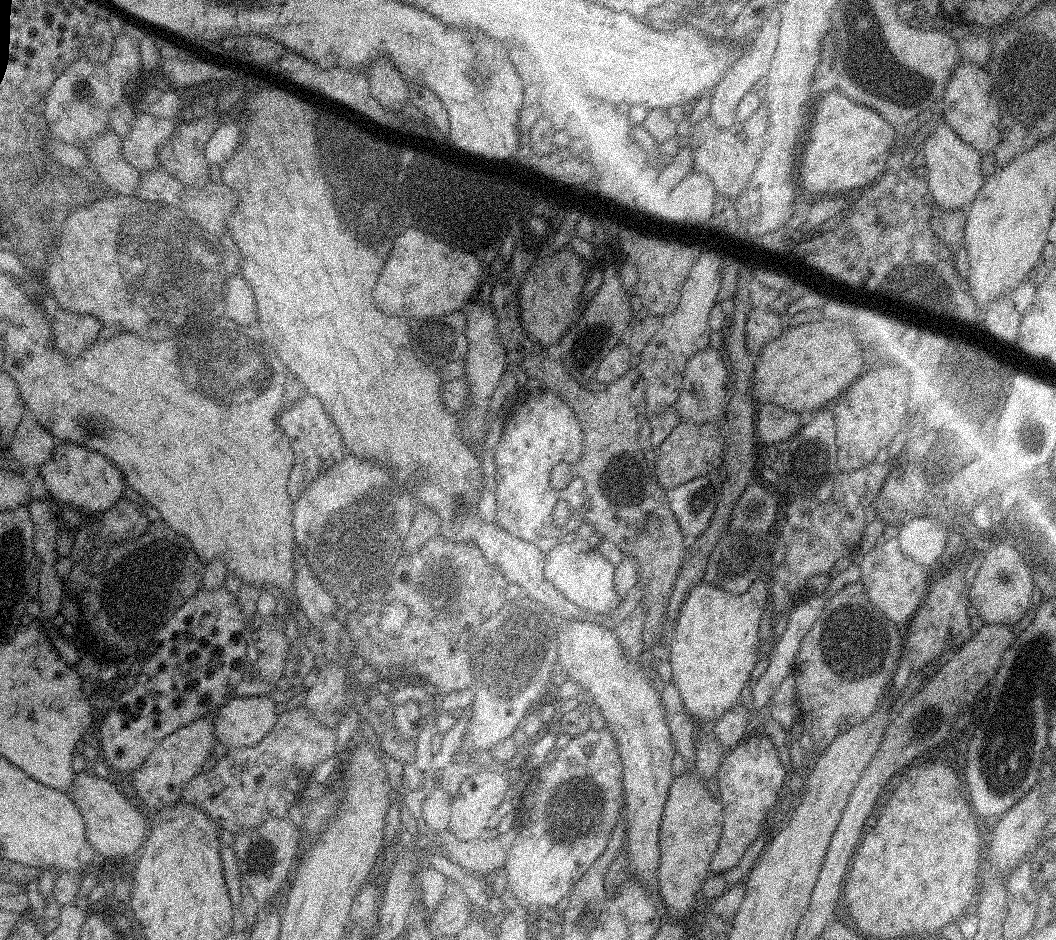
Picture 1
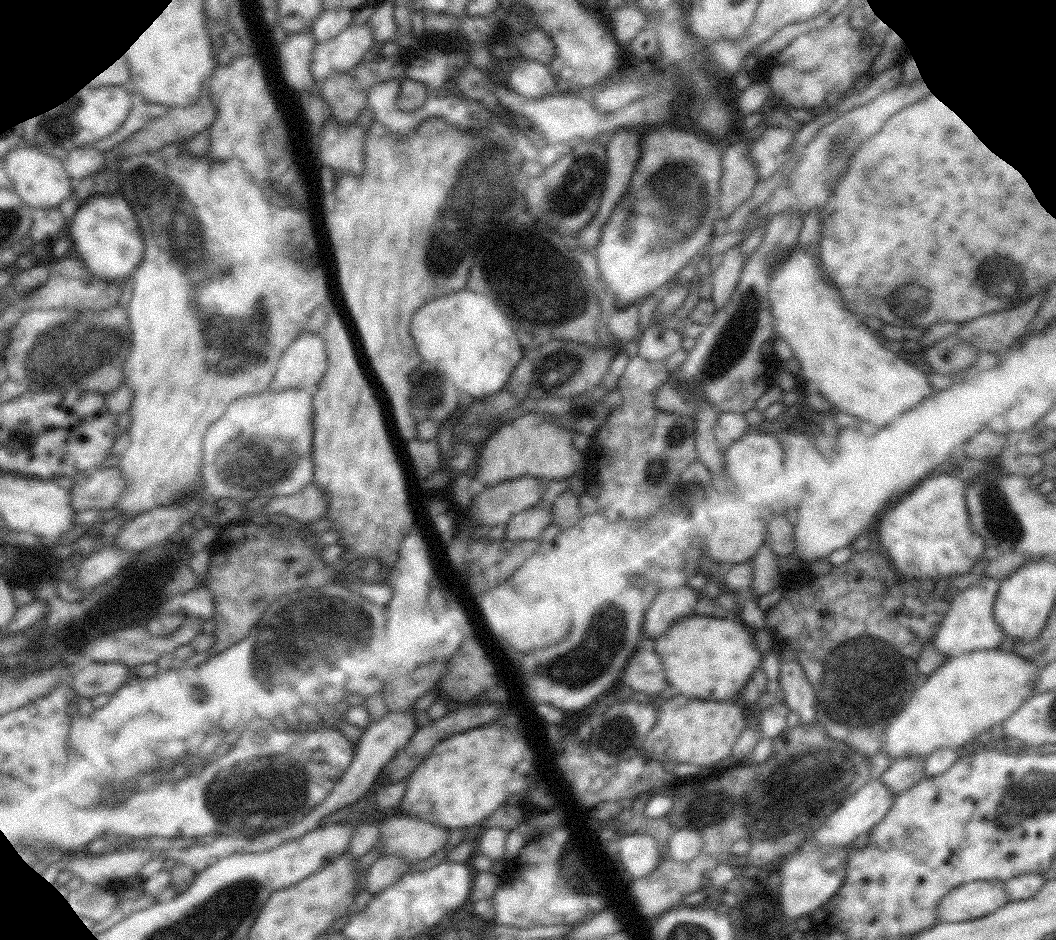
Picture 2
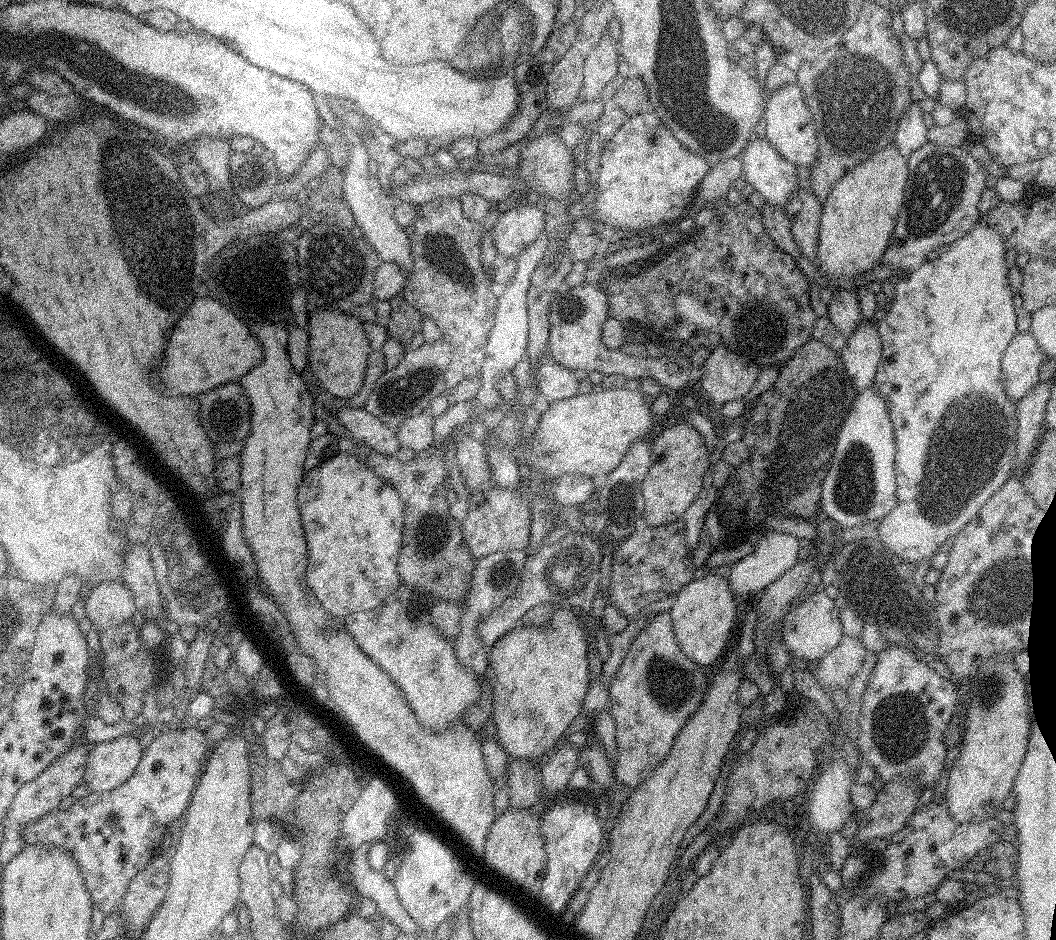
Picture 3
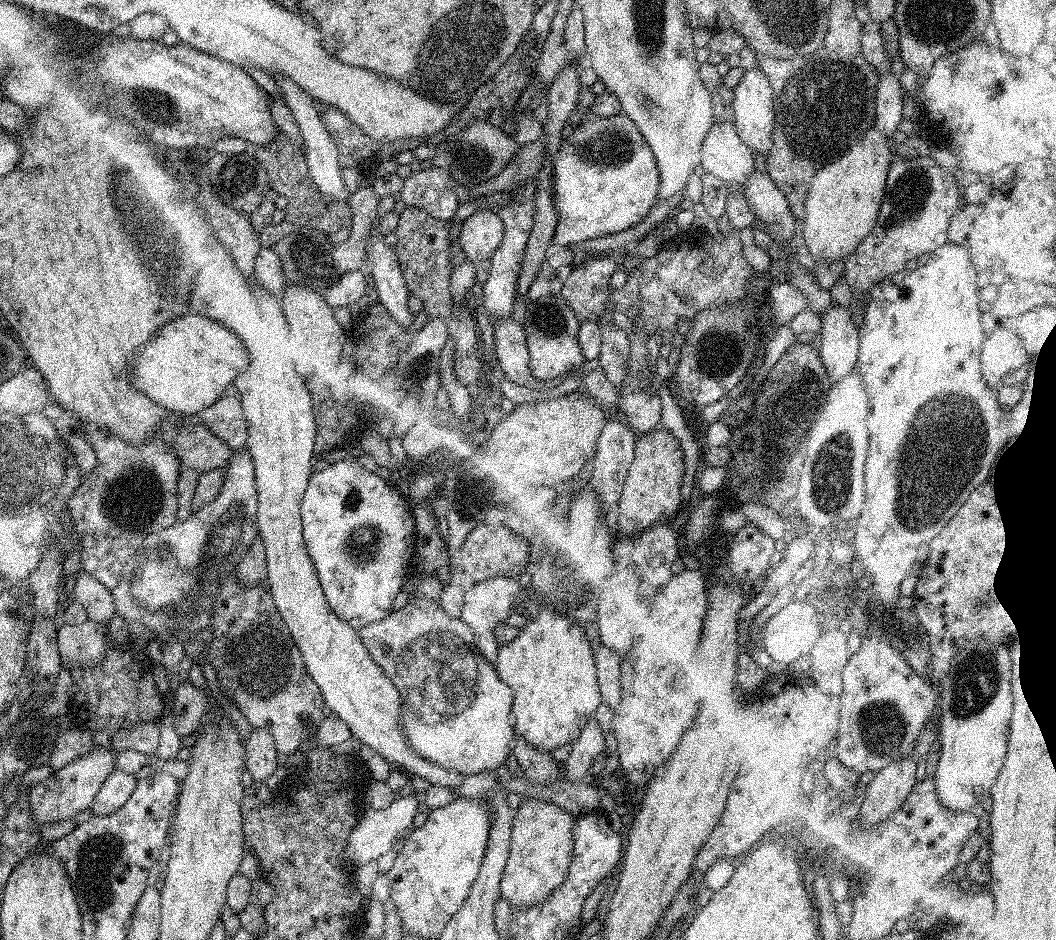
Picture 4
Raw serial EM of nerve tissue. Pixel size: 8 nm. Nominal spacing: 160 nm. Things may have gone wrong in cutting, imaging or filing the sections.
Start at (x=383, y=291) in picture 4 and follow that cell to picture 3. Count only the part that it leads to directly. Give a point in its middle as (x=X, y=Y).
(x=373, y=210)

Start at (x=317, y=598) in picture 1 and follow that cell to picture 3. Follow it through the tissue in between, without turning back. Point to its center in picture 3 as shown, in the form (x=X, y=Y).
(x=138, y=576)

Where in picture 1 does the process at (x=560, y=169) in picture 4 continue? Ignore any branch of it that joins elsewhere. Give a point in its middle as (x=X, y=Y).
(x=848, y=148)

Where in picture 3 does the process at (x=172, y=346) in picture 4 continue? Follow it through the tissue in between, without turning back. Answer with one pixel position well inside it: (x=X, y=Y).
(x=210, y=349)

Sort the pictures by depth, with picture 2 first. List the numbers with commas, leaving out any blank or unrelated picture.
2, 1, 3, 4

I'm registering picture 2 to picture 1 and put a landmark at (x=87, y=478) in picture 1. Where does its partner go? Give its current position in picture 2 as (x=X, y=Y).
(x=110, y=225)

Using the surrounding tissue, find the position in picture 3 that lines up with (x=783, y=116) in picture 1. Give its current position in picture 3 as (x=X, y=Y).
(x=619, y=147)

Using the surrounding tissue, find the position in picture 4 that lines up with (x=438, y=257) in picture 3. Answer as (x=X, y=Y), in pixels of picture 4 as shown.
(x=420, y=259)

